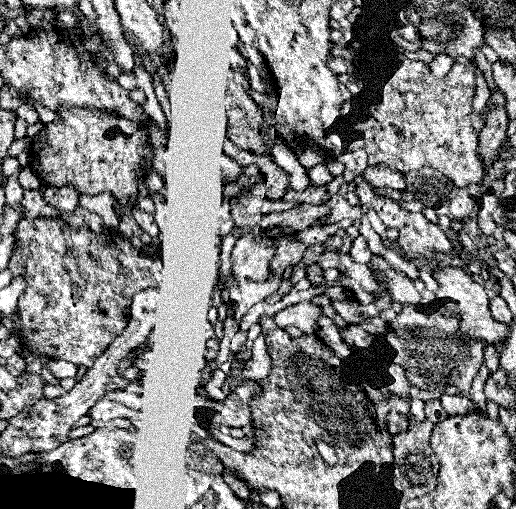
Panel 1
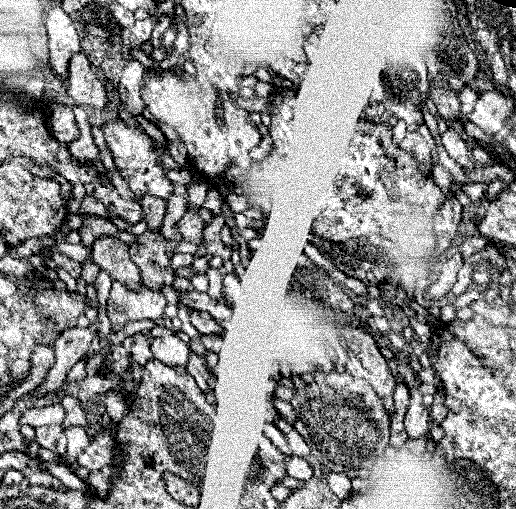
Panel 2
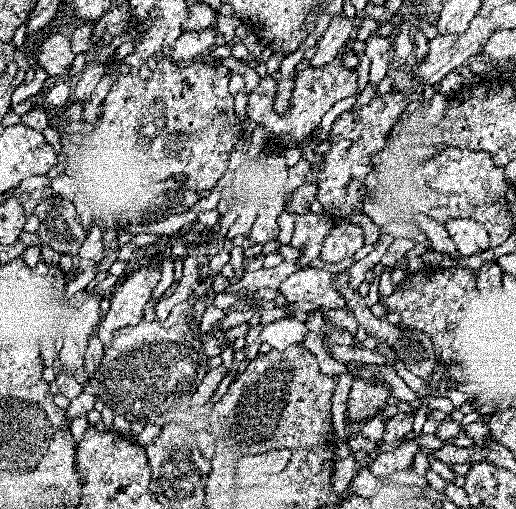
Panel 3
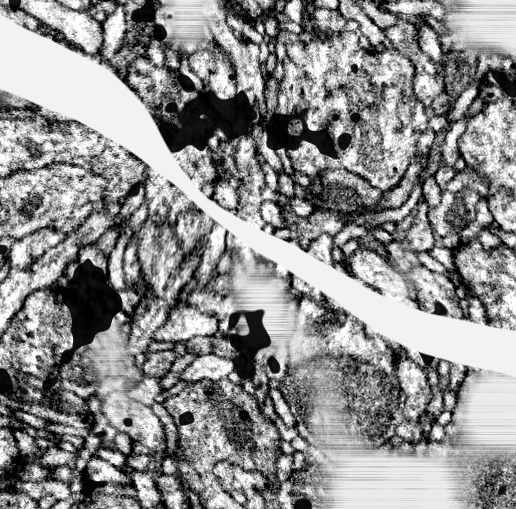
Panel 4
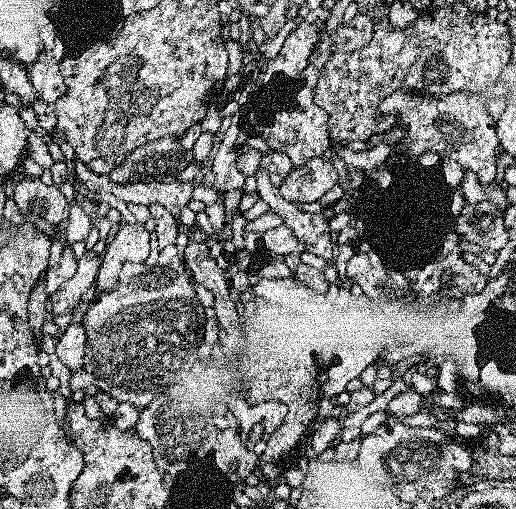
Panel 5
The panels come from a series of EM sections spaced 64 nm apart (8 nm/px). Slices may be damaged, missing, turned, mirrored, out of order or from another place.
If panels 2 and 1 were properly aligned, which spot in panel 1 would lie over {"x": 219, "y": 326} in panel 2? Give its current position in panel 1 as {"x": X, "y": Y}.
{"x": 345, "y": 280}

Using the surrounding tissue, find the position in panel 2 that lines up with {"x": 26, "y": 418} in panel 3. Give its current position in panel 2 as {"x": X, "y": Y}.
{"x": 451, "y": 475}

